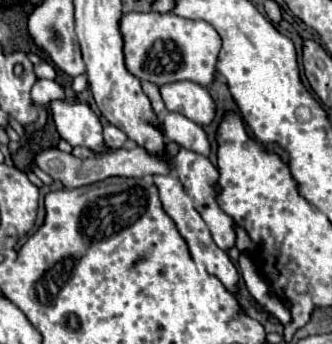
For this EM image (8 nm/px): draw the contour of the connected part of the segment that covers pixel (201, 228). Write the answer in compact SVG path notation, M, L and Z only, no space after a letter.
M175 174L155 176L155 186L157 186L157 190L159 190L159 200L161 200L161 204L163 204L163 210L167 212L167 216L171 216L171 220L175 222L179 234L185 238L185 242L187 242L187 246L189 246L191 258L193 258L199 266L203 266L211 276L215 276L215 278L227 288L227 292L231 292L233 296L237 296L237 294L239 294L239 280L241 280L239 270L237 270L235 264L229 260L229 254L227 254L225 250L221 250L221 248L213 242L205 220L203 220L201 214L193 208L193 202L191 202L189 194L185 192L181 180L179 180Z

